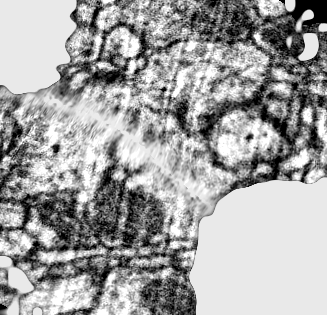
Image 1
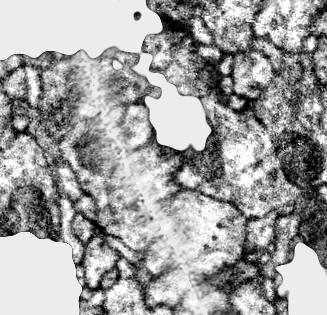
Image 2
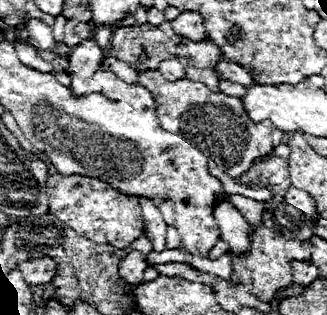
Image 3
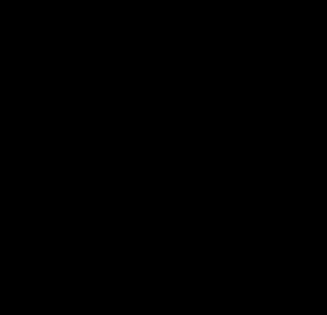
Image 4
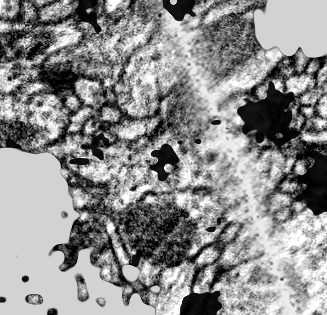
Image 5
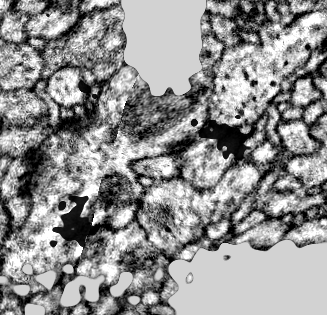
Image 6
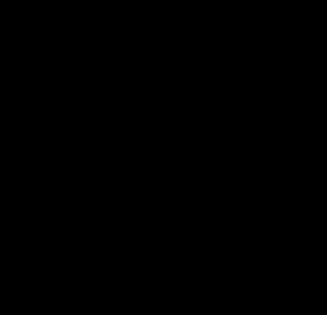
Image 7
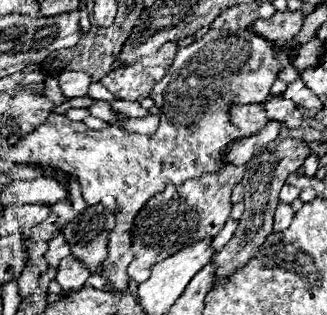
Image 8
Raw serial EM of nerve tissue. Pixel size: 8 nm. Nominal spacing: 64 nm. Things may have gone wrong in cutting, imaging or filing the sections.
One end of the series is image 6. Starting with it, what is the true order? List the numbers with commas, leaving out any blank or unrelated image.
6, 2, 1, 3, 5, 8

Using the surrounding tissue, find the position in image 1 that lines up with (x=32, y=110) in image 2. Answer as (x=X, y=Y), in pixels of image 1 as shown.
(x=61, y=263)

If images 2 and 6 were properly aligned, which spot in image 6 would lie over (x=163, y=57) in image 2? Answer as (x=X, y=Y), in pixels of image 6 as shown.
(x=64, y=172)

